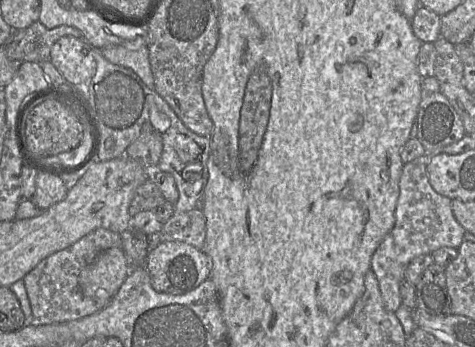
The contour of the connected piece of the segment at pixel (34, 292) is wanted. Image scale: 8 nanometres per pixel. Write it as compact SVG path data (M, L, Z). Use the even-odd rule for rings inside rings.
M96 229L70 247L58 251L40 261L23 278L31 304L33 319L31 325L48 325L78 320L102 310L111 299L91 299L83 295L79 286L81 271L102 252L110 248L122 248L119 233L108 229Z

